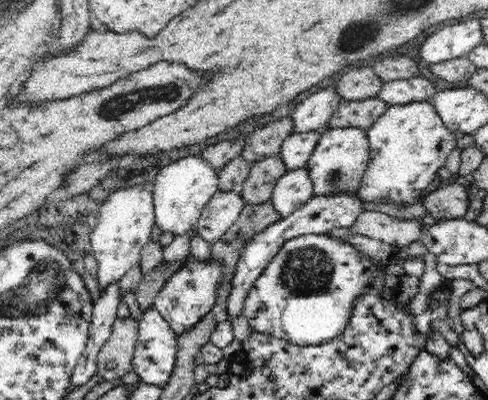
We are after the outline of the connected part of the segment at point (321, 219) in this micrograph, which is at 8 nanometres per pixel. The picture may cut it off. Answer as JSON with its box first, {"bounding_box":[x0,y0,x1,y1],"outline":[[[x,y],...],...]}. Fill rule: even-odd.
{"bounding_box":[229,189,362,317],"outline":[[[344,189],[336,194],[315,195],[309,202],[286,216],[281,222],[269,226],[263,232],[259,232],[249,239],[237,263],[236,277],[232,280],[233,292],[229,296],[229,317],[241,312],[247,292],[253,288],[257,277],[267,268],[269,261],[279,252],[285,242],[293,240],[293,238],[301,238],[301,236],[326,235],[333,228],[351,227],[351,224],[357,219],[357,215],[361,213],[362,202],[357,190],[353,191],[353,189]]]}

